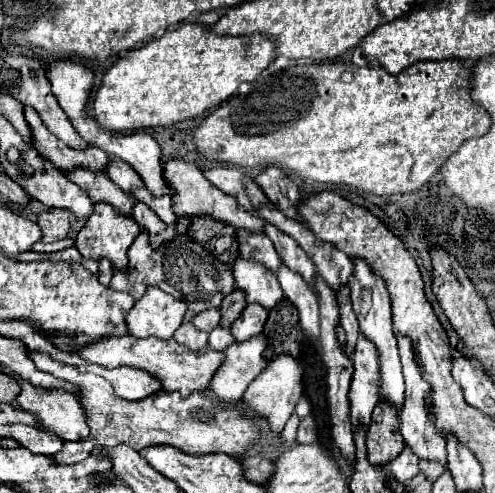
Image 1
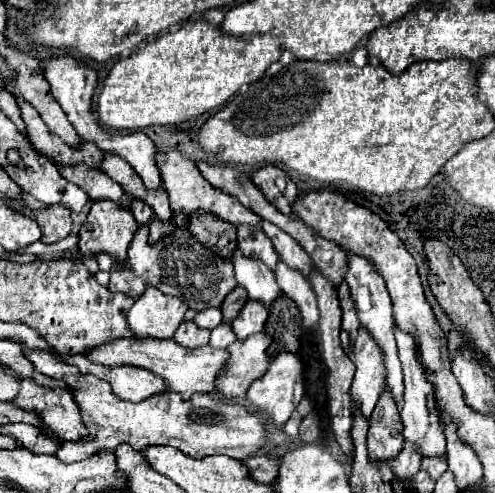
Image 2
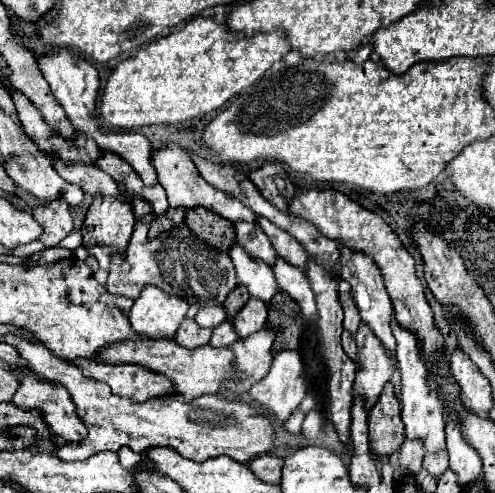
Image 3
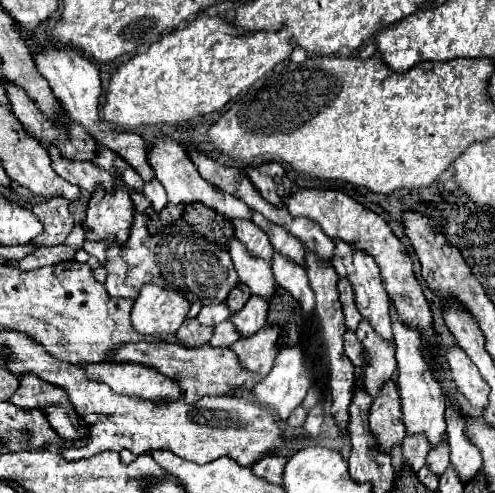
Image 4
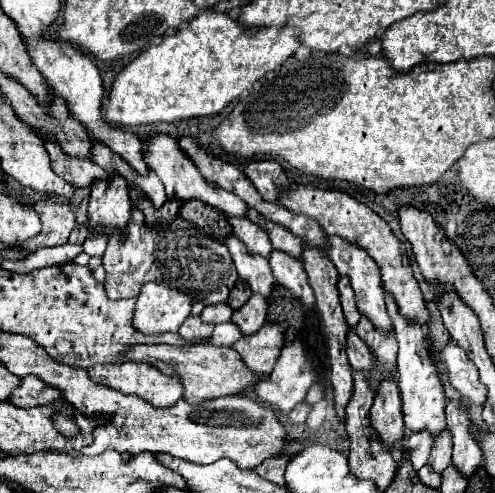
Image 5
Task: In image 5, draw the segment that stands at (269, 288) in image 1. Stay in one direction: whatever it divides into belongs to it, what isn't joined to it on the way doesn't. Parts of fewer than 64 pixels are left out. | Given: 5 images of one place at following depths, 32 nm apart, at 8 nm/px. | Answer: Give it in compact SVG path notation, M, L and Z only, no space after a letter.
M228 236L224 244L228 246L228 250L232 254L240 280L244 280L252 288L254 294L270 296L270 292L274 288L274 276L272 276L268 260L248 252L248 248L236 236Z

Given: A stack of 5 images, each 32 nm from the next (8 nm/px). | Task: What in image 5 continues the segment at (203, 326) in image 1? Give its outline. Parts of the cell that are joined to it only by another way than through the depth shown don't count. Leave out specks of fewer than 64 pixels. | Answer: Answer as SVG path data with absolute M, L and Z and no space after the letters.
M226 302L216 304L216 306L206 306L200 314L200 320L206 324L220 324L220 322L228 322L232 318L232 310Z

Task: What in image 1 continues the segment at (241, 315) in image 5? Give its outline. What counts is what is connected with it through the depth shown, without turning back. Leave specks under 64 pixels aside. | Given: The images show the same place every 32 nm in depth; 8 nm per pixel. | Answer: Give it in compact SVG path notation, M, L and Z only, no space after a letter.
M248 304L244 308L244 312L240 314L240 318L230 326L232 336L238 342L244 342L244 340L250 340L254 336L260 336L266 316L268 316L268 312L264 308L260 308L258 304Z

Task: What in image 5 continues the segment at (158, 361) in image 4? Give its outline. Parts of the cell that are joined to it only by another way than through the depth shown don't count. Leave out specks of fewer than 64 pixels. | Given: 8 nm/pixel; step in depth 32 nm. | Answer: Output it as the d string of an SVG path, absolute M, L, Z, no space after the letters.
M134 344L124 352L124 360L146 362L156 366L160 372L168 376L178 376L186 390L186 402L198 404L206 398L220 398L228 394L240 394L244 390L252 390L256 376L244 366L238 352L234 348L212 346L212 344L196 344L196 346L168 346L168 344Z

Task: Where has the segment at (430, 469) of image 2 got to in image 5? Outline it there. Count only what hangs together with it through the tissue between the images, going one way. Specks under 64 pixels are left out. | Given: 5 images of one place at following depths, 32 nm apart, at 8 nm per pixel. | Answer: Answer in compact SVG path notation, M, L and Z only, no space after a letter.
M444 430L440 434L440 440L436 440L432 446L428 466L432 466L434 472L444 472L450 466L450 456L452 456L452 444L450 444L448 430Z

